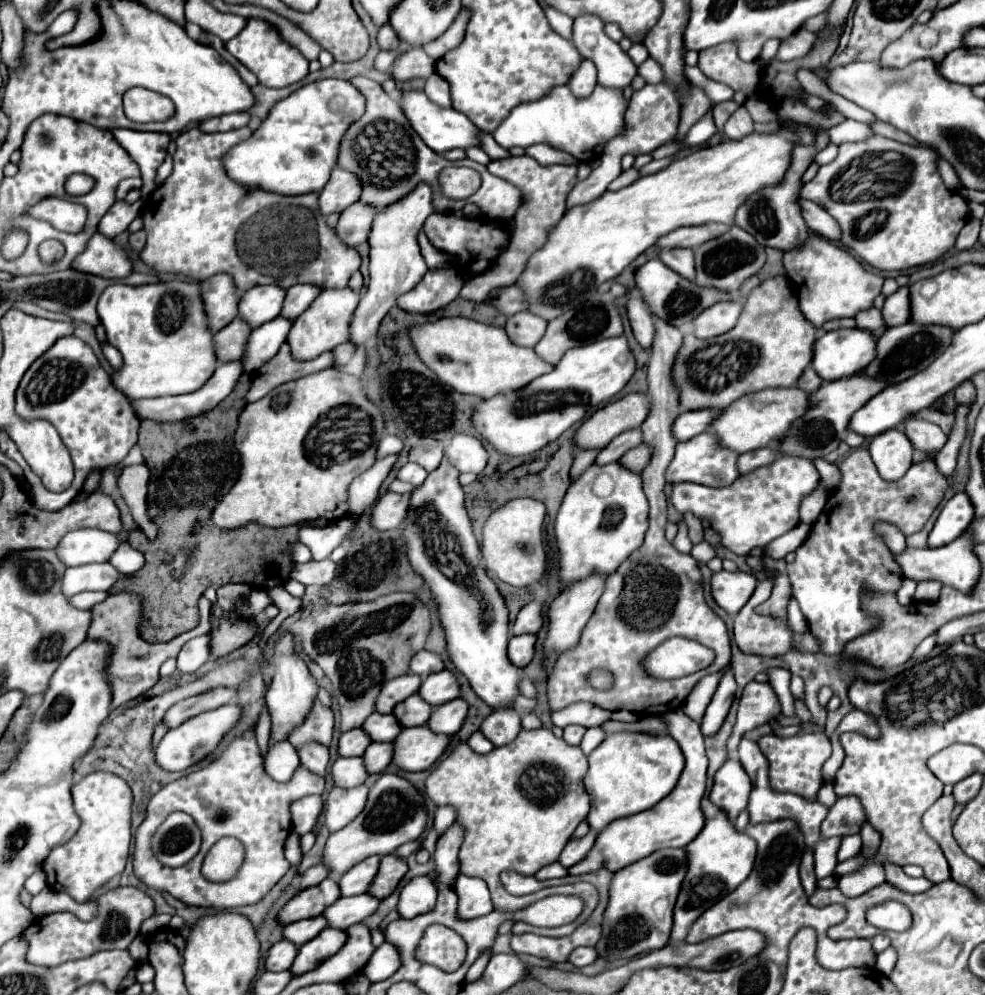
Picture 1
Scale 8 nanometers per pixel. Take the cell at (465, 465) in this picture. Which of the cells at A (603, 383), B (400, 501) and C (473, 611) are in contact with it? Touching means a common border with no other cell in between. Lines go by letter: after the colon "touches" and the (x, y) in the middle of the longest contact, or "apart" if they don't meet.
A: touches (480, 438)
B: apart
C: touches (452, 465)

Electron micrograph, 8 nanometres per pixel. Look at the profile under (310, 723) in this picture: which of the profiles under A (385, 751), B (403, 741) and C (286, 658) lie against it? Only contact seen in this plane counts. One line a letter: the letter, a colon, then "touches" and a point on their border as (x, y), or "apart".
A: apart
B: apart
C: touches (303, 719)

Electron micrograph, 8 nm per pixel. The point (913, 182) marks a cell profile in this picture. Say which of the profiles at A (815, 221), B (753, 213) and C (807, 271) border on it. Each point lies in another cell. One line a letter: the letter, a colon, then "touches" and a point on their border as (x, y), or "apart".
A: touches (827, 213)
B: touches (800, 191)
C: touches (853, 253)

